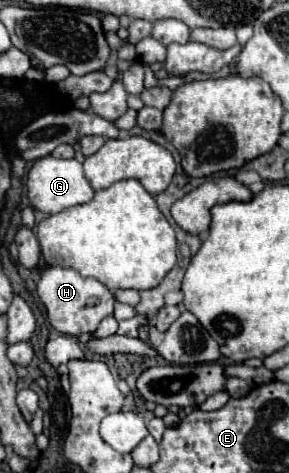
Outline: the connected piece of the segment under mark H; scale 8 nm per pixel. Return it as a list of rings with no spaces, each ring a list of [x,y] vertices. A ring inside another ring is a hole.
[[[47,267],[37,283],[37,295],[47,309],[49,323],[65,335],[79,337],[81,333],[93,333],[99,323],[113,315],[115,295],[97,279],[85,279],[75,269],[67,267]]]

